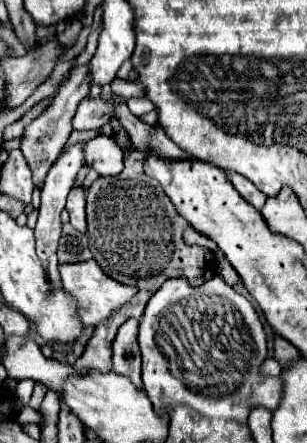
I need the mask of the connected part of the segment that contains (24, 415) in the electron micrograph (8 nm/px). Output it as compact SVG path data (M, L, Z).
M24 406L23 409L18 414L18 417L16 418L19 424L27 424L27 423L35 423L39 424L40 419L39 415L37 415L37 411L33 410L29 406Z

